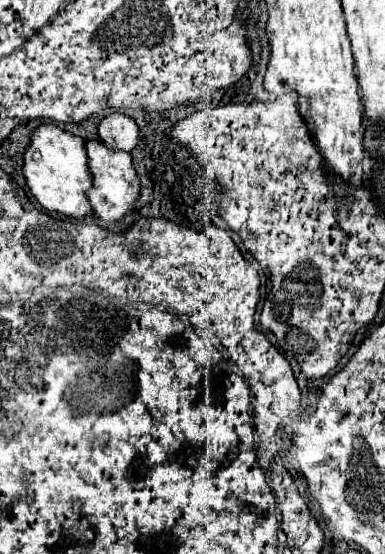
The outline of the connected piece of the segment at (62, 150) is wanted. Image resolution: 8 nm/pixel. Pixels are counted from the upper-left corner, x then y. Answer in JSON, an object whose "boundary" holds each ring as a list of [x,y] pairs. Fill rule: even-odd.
{"boundary":[[[53,123],[37,127],[31,137],[31,145],[25,153],[23,173],[33,197],[47,211],[55,211],[77,219],[93,213],[93,205],[89,201],[89,189],[93,187],[93,179],[89,173],[85,141],[81,141],[81,137],[63,131]]]}

